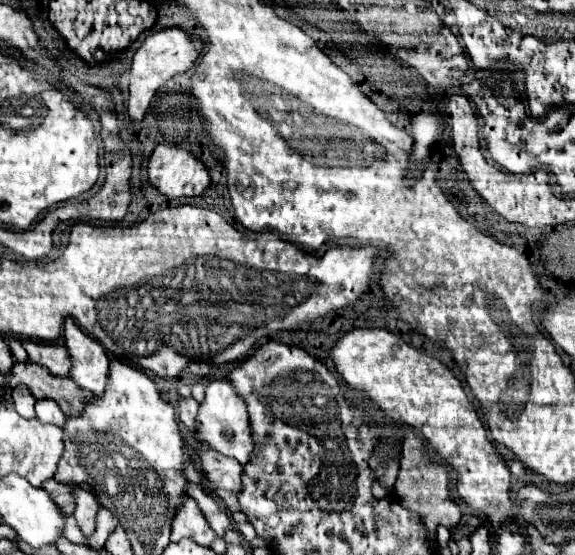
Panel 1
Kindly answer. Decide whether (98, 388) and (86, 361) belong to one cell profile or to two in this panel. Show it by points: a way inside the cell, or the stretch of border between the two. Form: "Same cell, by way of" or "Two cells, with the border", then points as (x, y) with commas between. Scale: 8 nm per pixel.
Same cell, by way of (83, 377)

